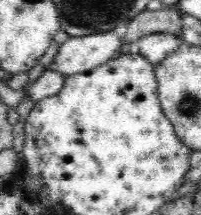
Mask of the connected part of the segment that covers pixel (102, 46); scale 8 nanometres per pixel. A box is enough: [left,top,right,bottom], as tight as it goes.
[50,31,127,76]

